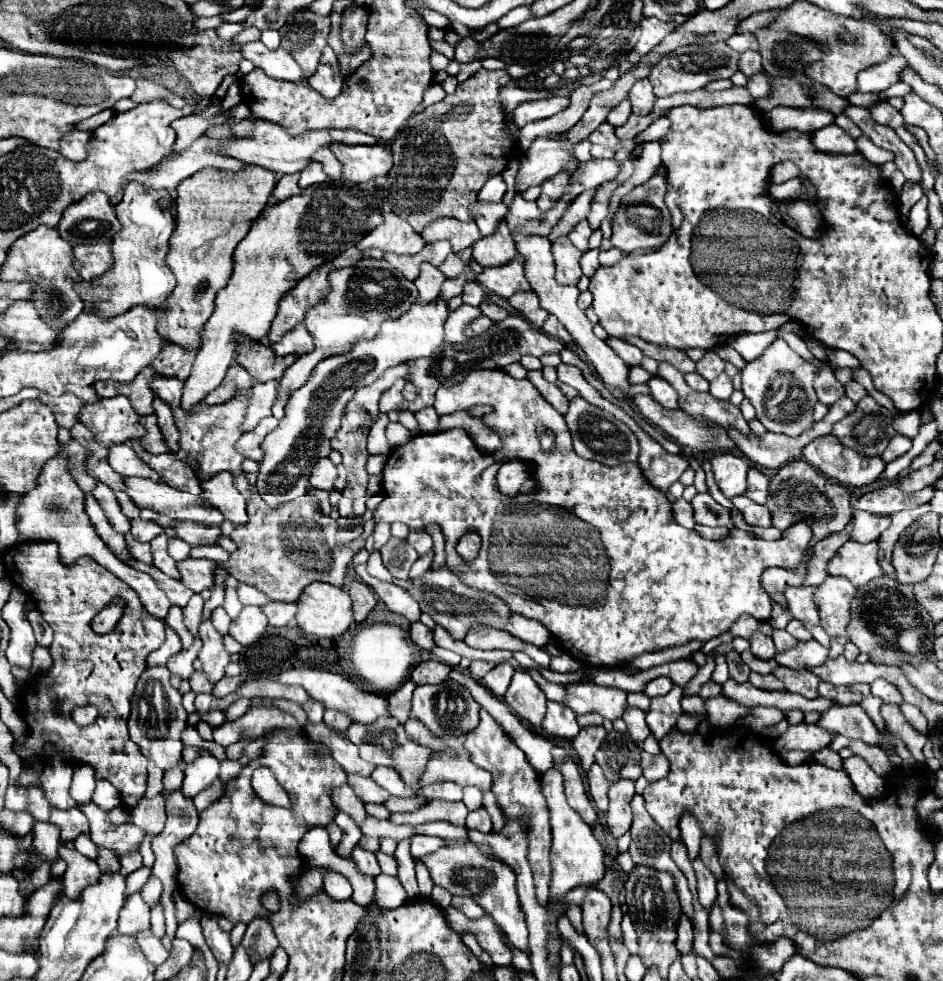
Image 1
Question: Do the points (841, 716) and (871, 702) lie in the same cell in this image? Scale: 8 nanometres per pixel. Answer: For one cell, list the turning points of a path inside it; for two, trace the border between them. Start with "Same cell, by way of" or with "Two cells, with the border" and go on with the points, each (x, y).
Two cells, with the border (857, 706), (860, 706), (866, 712), (866, 715), (868, 715), (868, 717), (872, 719), (877, 729), (882, 733)

